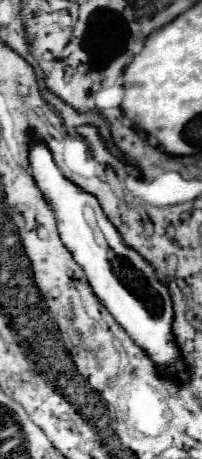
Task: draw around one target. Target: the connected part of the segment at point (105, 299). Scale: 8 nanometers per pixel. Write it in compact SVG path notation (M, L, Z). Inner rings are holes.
M30 142L30 166L38 188L56 214L60 238L82 266L94 294L130 338L148 352L164 376L180 376L182 358L172 336L172 300L168 288L156 278L154 268L122 242L112 222L104 216L98 200L62 176L44 142Z

